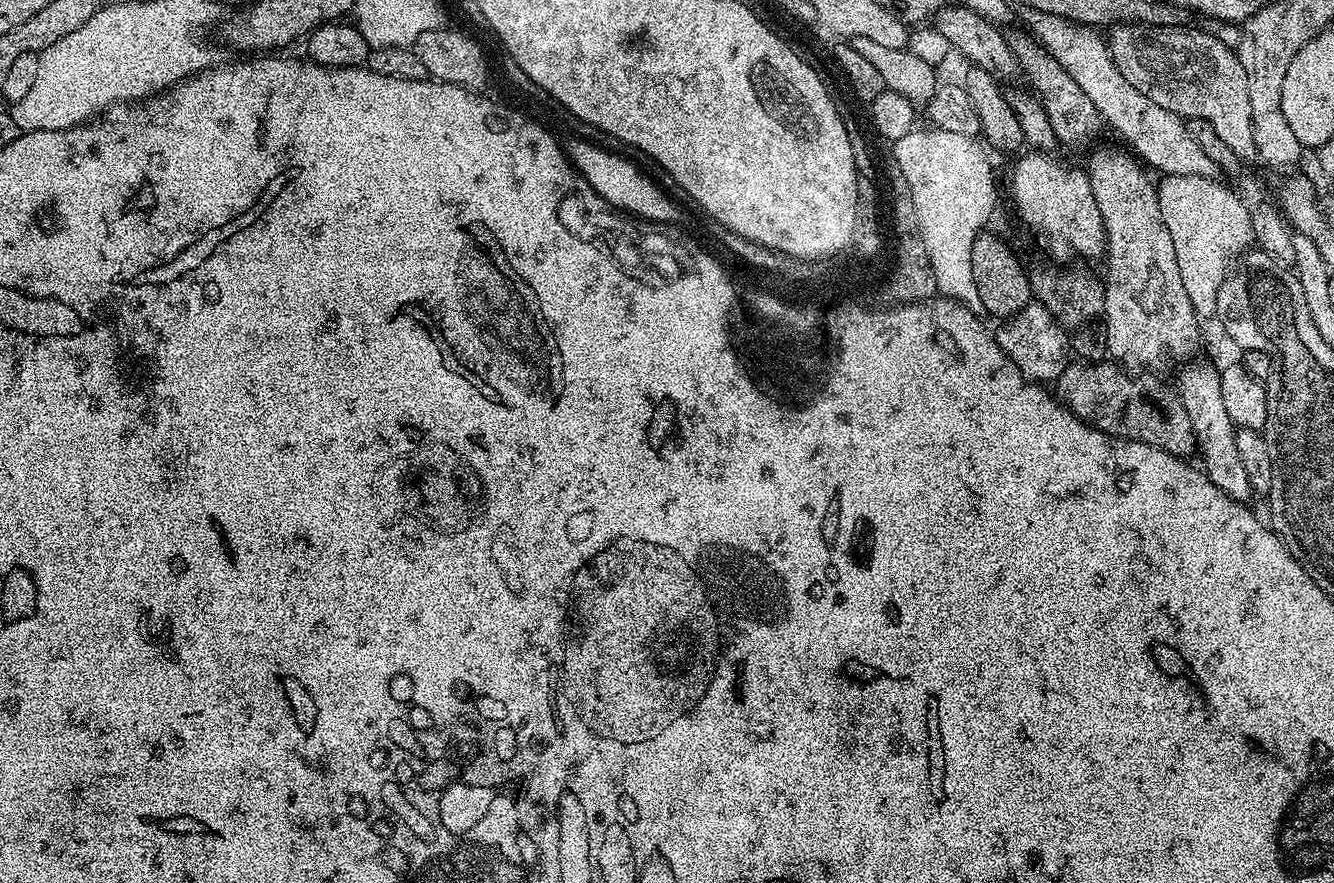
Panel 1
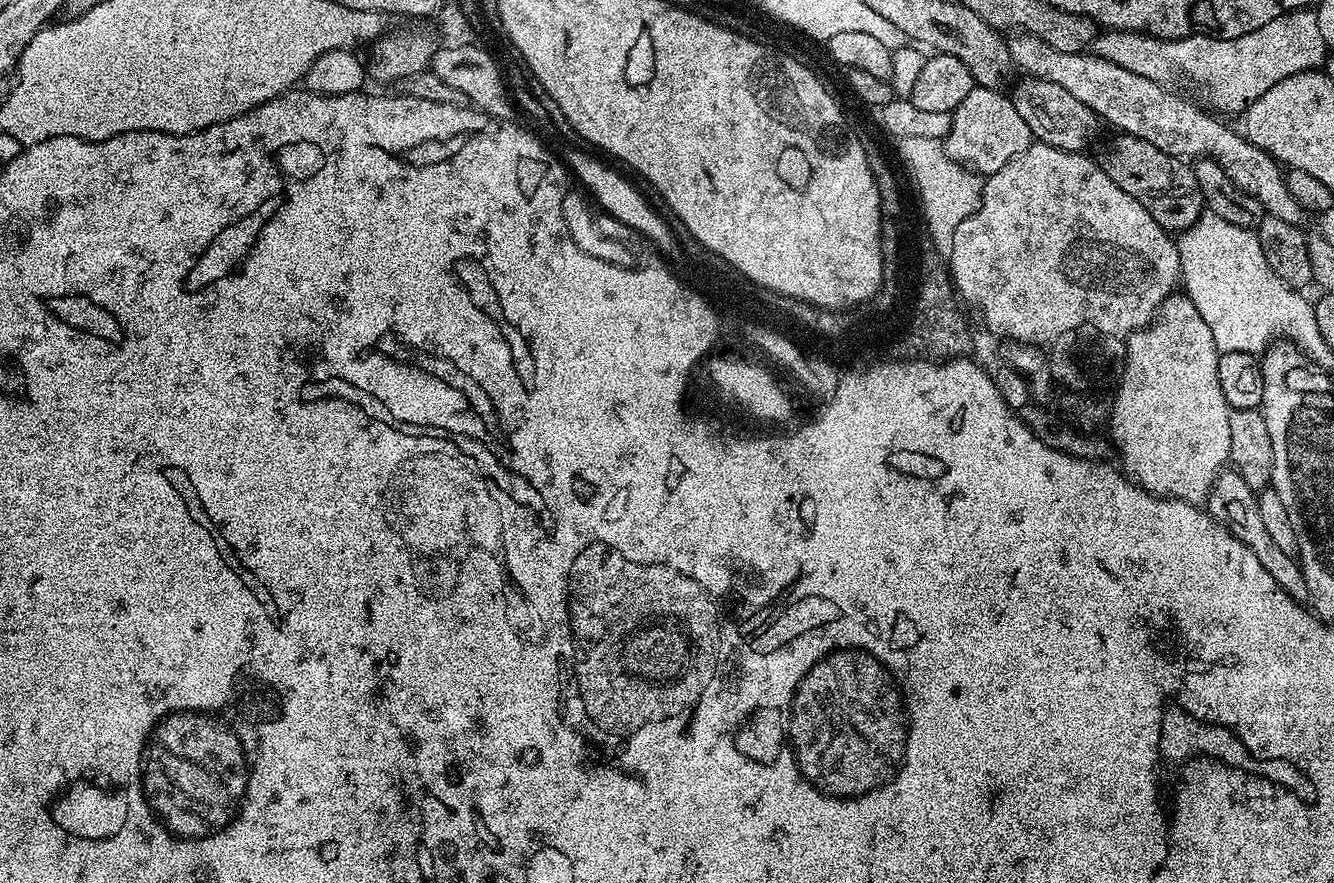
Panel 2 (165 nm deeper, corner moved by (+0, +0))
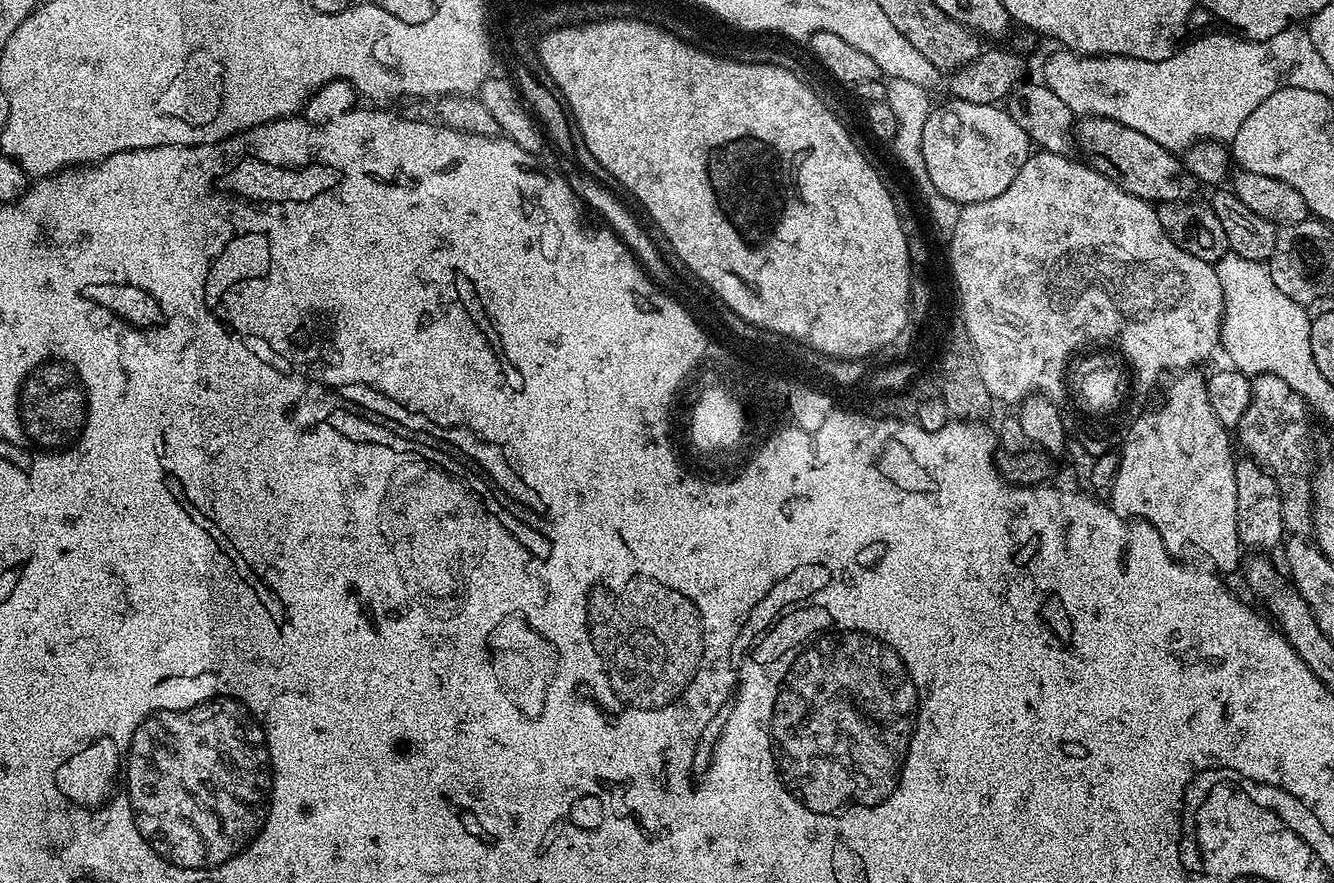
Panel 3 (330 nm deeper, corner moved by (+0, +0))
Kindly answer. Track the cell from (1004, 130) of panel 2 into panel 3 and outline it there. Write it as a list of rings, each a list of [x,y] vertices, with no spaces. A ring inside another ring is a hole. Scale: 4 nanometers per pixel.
[[[949,99],[949,104],[933,107],[926,118],[926,126],[922,130],[922,158],[926,162],[926,170],[930,174],[930,182],[947,200],[957,206],[986,202],[990,198],[998,198],[1010,182],[1014,182],[1014,174],[1022,170],[1028,157],[1034,151],[1034,145],[1028,139],[1026,130],[1010,118],[1010,114],[994,104],[979,104],[965,100]]]

